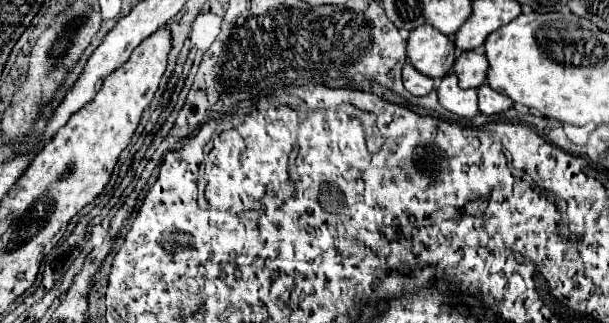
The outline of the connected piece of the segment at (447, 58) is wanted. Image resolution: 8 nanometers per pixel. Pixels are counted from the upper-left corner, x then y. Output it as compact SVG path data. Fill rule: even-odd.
M421 25L409 33L407 59L419 73L439 79L453 67L455 45L447 35L431 25Z

